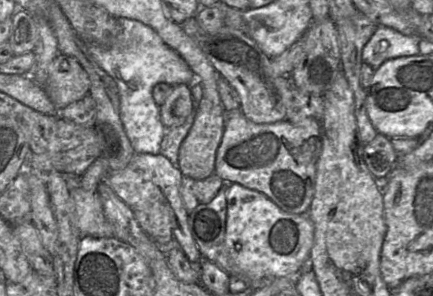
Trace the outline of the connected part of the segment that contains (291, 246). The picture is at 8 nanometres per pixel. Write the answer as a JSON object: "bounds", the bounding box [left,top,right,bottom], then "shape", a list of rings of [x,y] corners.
{"bounds":[225,183,314,280],"shape":[[[228,183],[226,210],[225,246],[248,280],[291,277],[309,259],[314,225],[308,214],[285,212],[263,193],[238,183]]]}

